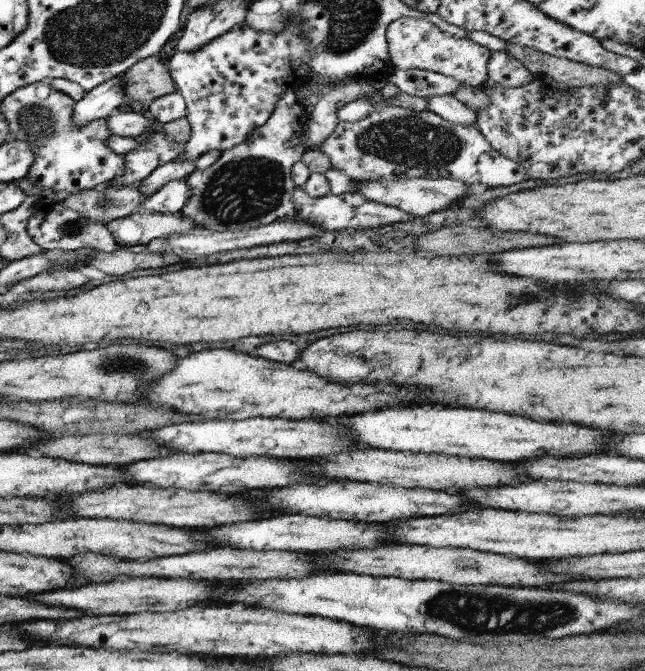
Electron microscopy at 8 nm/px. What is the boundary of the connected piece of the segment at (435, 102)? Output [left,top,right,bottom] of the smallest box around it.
[427,95,477,126]

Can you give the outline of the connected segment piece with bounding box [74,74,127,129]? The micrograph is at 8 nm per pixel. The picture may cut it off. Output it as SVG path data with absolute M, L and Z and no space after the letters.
M124 74L95 86L92 90L86 91L82 100L75 102L74 124L78 129L98 118L107 119L127 101L122 76Z

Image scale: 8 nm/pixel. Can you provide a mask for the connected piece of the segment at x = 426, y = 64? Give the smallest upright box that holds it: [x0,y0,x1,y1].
[385,17,491,89]

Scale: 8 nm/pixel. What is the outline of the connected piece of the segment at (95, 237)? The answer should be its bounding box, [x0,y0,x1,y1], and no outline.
[27,202,122,253]

